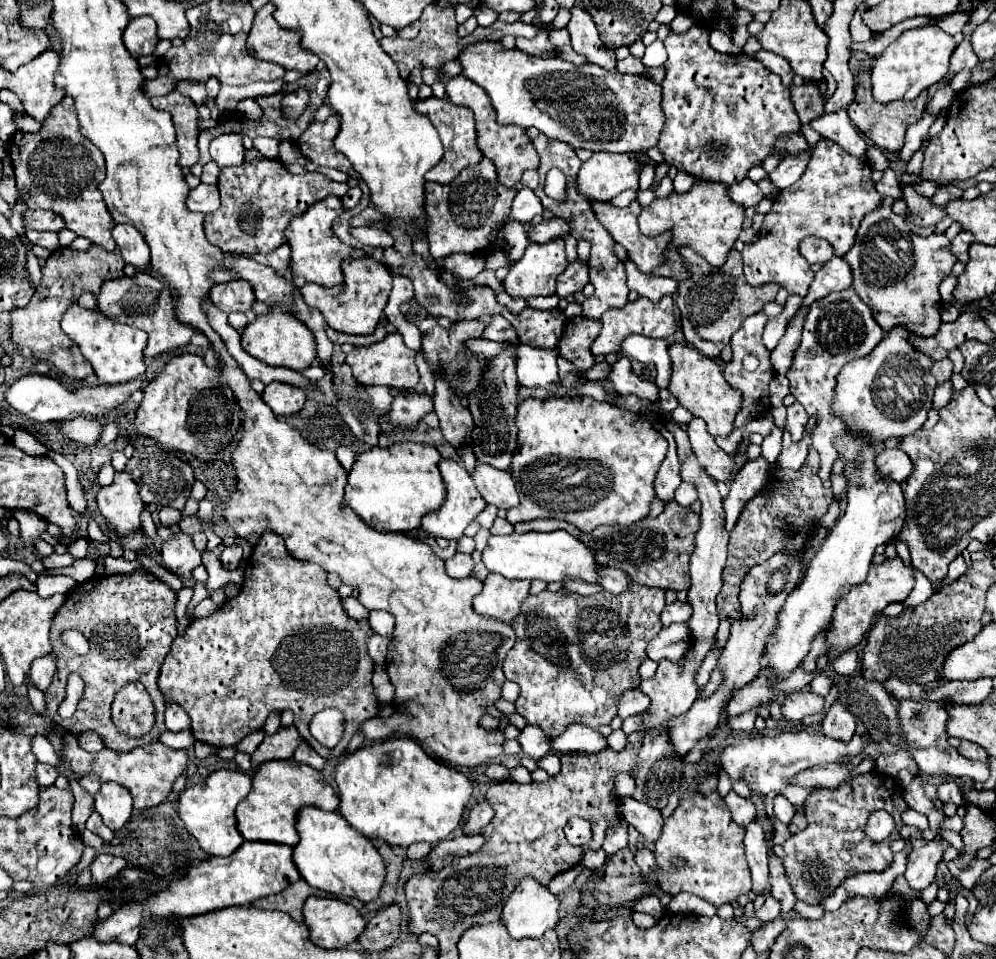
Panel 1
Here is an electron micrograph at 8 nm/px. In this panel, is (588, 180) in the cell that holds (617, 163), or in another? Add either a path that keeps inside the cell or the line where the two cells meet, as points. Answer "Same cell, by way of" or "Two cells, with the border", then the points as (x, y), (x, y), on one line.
Same cell, by way of (599, 169)

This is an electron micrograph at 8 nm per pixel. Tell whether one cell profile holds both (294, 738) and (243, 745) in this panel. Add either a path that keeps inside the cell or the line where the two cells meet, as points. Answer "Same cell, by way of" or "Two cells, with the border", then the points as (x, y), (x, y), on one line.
Two cells, with the border (251, 755), (258, 749), (258, 746), (260, 746), (265, 736)

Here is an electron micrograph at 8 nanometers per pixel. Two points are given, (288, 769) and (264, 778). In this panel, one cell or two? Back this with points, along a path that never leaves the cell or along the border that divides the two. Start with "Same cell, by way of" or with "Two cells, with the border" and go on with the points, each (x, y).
Same cell, by way of (274, 773)

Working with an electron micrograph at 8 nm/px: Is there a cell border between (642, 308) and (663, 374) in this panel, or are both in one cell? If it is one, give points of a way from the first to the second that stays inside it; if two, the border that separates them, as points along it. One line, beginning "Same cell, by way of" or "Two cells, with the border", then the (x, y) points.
Two cells, with the border (620, 354), (621, 345), (624, 343), (624, 340), (628, 339), (628, 336), (642, 335), (648, 337), (649, 339), (672, 340)

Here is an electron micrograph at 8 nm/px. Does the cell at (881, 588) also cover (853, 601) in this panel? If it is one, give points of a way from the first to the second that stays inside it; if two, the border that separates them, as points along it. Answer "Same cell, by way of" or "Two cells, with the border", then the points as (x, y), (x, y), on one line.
Same cell, by way of (867, 593)

